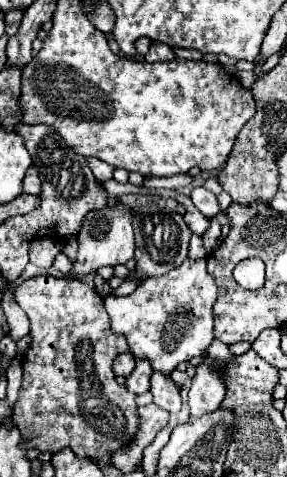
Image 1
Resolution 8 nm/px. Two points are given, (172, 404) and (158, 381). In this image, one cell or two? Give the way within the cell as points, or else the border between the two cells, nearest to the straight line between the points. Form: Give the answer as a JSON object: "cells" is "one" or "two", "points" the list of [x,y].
{"cells":"one","points":[[172,390]]}

